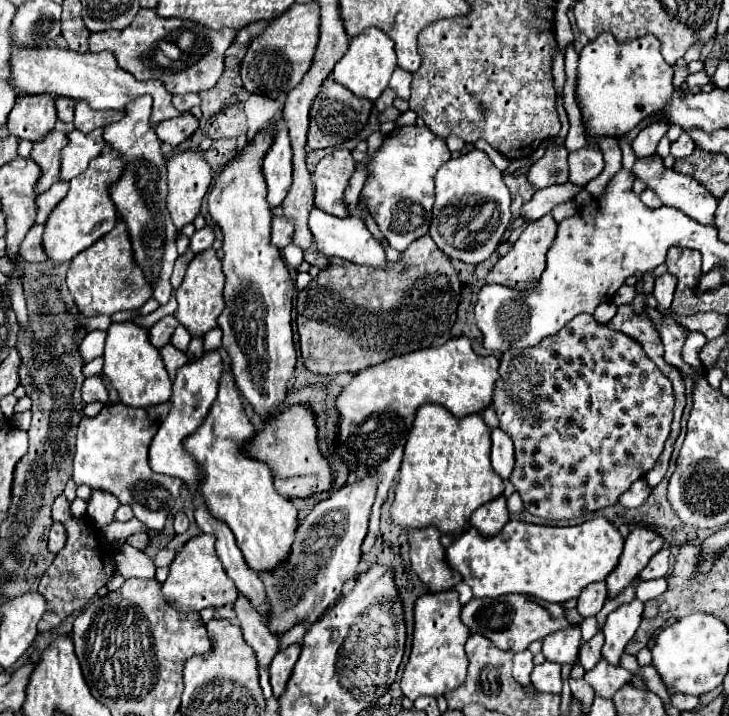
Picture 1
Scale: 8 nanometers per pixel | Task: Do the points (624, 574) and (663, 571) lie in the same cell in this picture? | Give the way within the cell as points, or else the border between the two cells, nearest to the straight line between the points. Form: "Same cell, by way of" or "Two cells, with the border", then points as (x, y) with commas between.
Two cells, with the border (639, 576), (639, 573), (643, 571), (643, 569), (647, 566), (647, 563), (649, 563), (649, 561), (665, 545)

